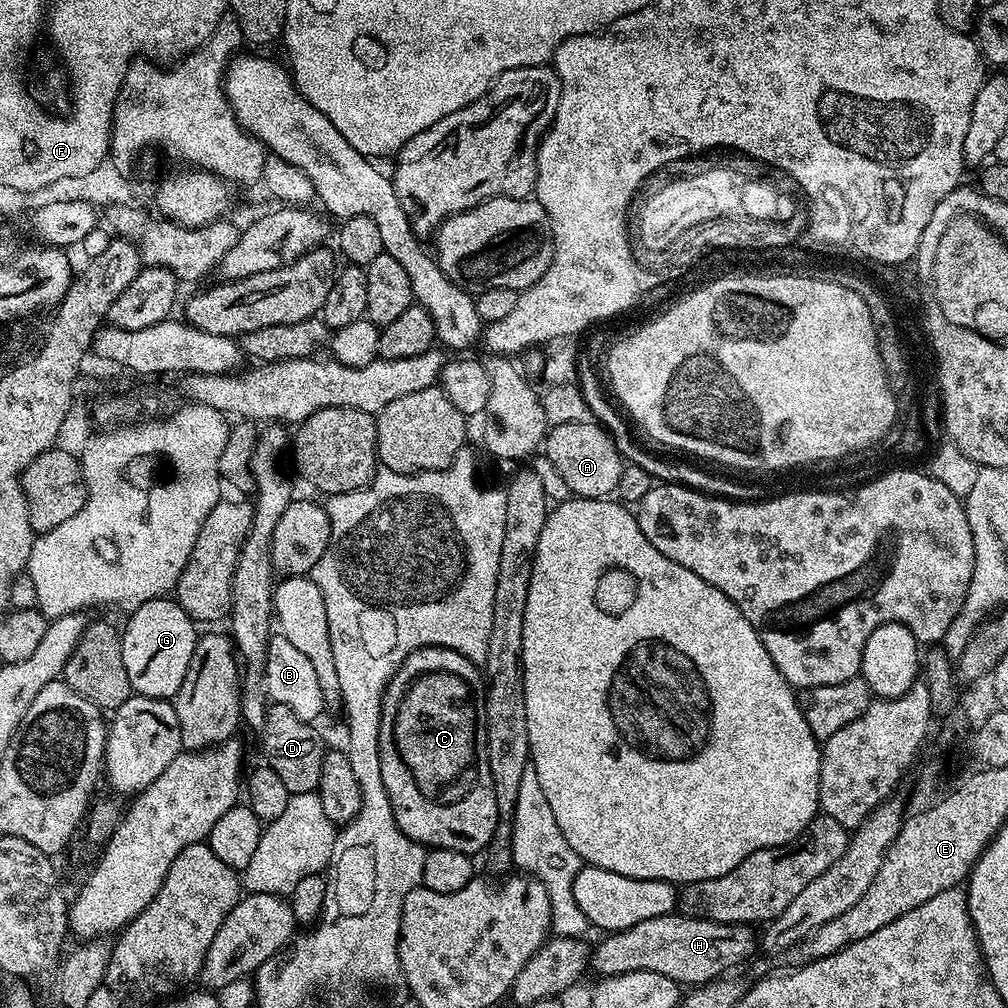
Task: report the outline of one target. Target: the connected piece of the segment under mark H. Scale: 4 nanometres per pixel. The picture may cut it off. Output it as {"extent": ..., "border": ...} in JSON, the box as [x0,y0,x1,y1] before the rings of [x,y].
{"extent":[590,914,758,986],"border":[[[669,914],[666,916],[659,916],[658,918],[646,918],[646,922],[638,922],[634,926],[630,926],[622,932],[614,932],[603,937],[604,941],[601,942],[597,948],[593,947],[590,952],[590,968],[591,971],[596,971],[597,977],[603,978],[605,976],[617,976],[618,974],[626,974],[627,972],[653,972],[654,974],[666,974],[672,980],[676,981],[681,986],[699,986],[708,984],[711,980],[721,979],[731,968],[736,968],[752,951],[758,948],[757,933],[754,934],[753,929],[746,924],[723,924],[722,922],[714,922],[713,920],[700,920],[697,916],[682,916],[679,914]]]}

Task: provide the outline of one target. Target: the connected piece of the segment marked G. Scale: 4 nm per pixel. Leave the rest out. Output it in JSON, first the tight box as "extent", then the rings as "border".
{"extent":[122,599,198,700],"border":[[[175,599],[151,600],[131,609],[128,625],[123,625],[122,662],[126,665],[126,678],[137,696],[149,696],[159,700],[172,700],[186,678],[190,658],[198,639],[197,625]]]}

